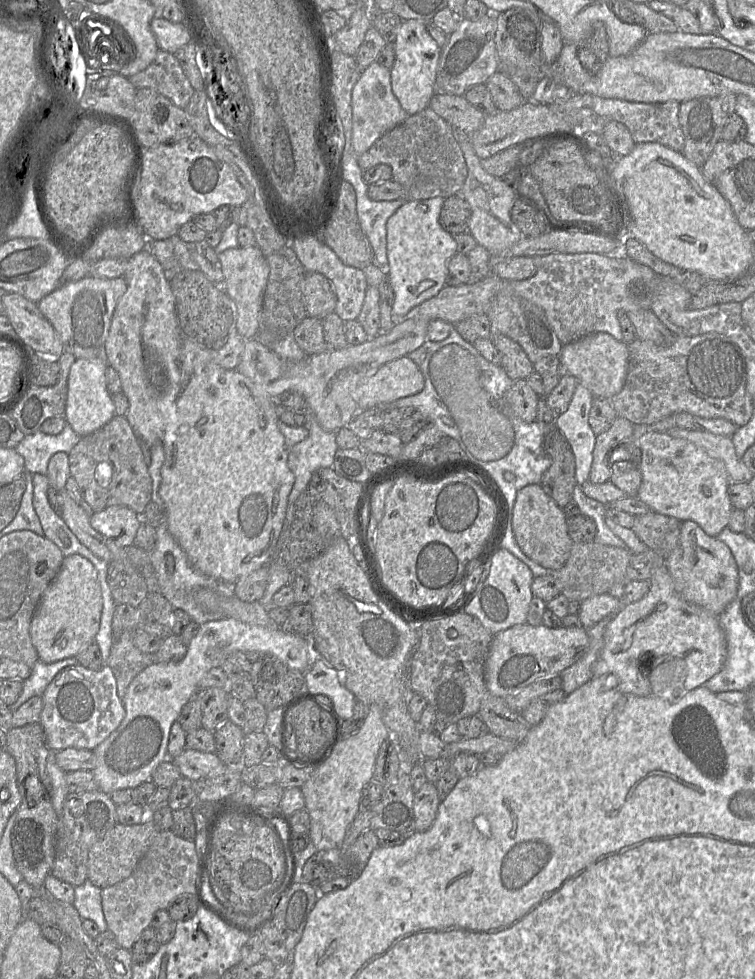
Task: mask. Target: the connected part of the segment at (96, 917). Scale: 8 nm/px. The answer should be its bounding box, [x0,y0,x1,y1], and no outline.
[73,880,108,933]

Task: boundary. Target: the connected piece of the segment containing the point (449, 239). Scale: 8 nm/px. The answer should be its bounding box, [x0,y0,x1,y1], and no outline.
[387,197,458,320]

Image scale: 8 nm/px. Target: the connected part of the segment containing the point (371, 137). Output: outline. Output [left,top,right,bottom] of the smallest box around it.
[352,62,410,156]

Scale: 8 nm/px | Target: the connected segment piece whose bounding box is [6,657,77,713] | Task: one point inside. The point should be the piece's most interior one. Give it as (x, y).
(42, 674)

